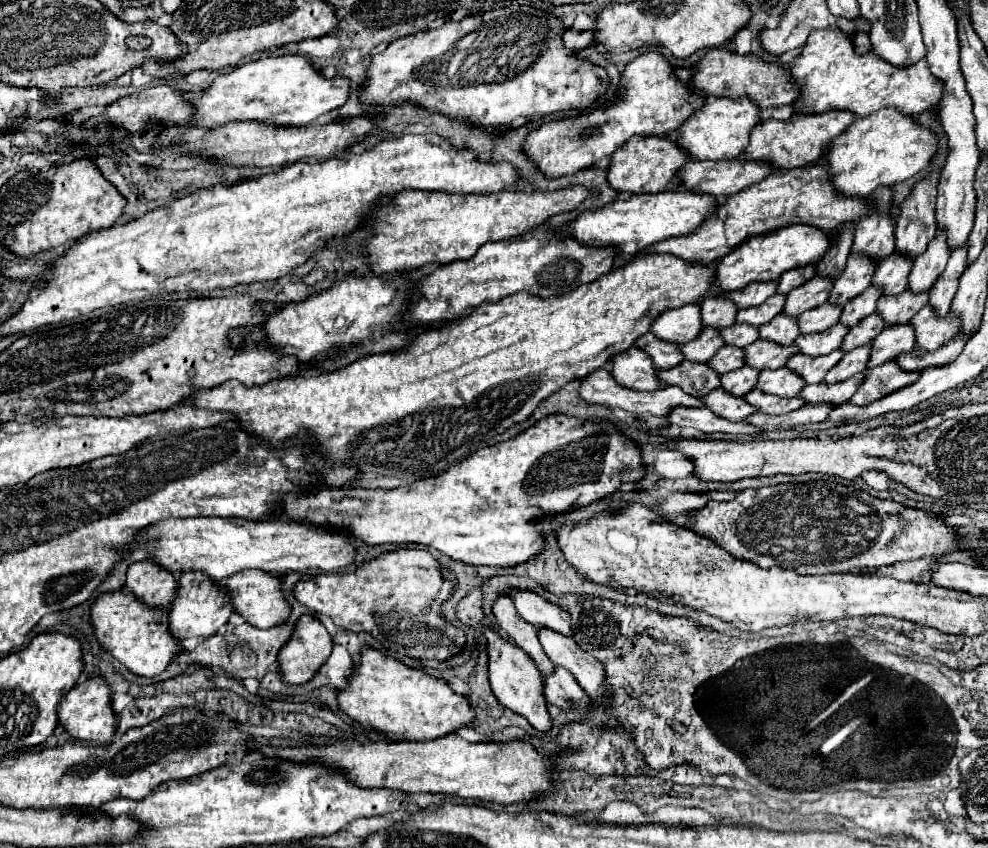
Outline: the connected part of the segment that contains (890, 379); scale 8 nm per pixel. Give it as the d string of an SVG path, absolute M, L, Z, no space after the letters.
M890 361L890 365L882 365L882 369L868 369L864 381L858 385L856 393L850 397L850 403L854 405L868 405L872 401L878 401L898 389L902 389L904 385L910 385L918 379L920 371L914 373L906 373L902 369L898 369L898 365L894 361Z

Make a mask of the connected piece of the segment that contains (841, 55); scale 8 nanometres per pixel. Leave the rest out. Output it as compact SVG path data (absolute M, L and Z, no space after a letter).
M826 27L810 33L800 57L790 65L790 73L802 87L802 97L794 103L796 113L822 113L830 109L848 109L858 117L866 117L870 113L876 113L882 107L896 107L898 111L916 117L922 111L938 105L944 91L944 81L934 77L924 61L918 61L916 65L910 67L896 67L884 61L880 55L876 55L872 47L868 53L860 55L854 47L852 35L846 35L838 27Z

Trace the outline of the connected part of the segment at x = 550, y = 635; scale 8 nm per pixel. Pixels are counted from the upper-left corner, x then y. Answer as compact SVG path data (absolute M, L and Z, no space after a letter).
M538 627L538 641L544 649L544 653L550 657L554 665L566 667L578 685L584 689L586 695L602 697L602 703L608 703L608 693L602 687L604 685L604 669L600 661L596 661L590 653L584 653L578 649L572 637L566 637L562 633L556 633L546 627Z

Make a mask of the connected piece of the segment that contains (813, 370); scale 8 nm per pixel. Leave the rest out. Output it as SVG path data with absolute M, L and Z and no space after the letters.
M836 349L834 353L826 355L826 357L816 357L816 359L810 359L802 353L794 353L788 361L786 361L786 367L794 373L798 373L804 383L822 383L828 369L832 369L840 359L842 359L842 351Z

